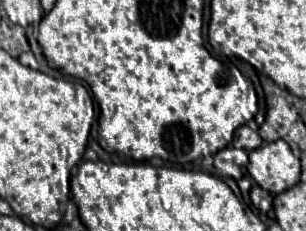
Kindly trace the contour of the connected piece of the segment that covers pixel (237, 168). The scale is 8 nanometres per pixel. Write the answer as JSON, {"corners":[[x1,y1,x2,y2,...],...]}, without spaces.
{"corners":[[225,148,215,154,215,168,221,176,231,176,239,180,245,174,245,166,249,162,248,154,243,149]]}

